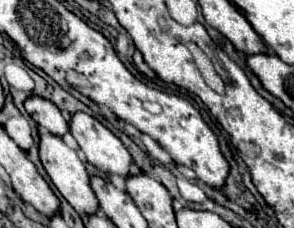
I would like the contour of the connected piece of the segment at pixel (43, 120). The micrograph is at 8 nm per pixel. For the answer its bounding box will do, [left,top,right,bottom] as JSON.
[24,95,68,137]

